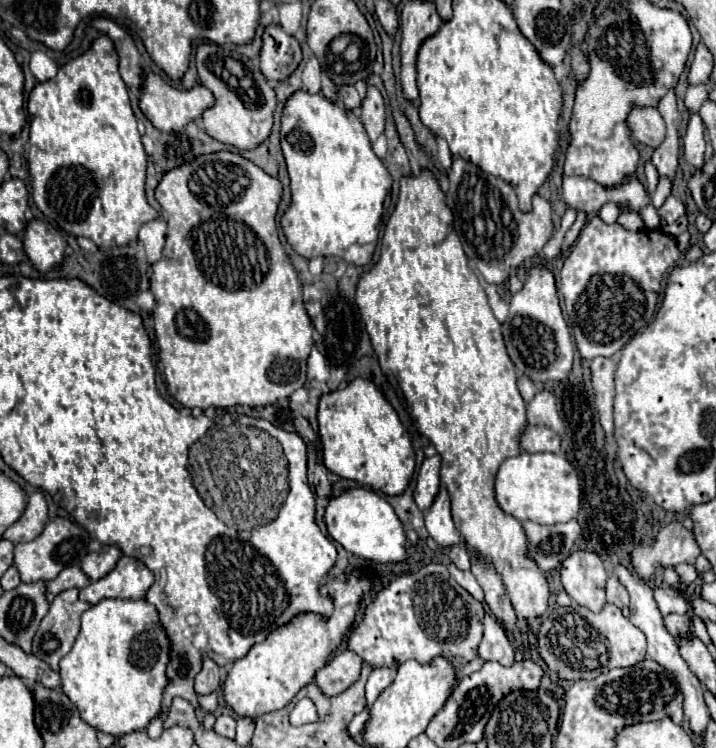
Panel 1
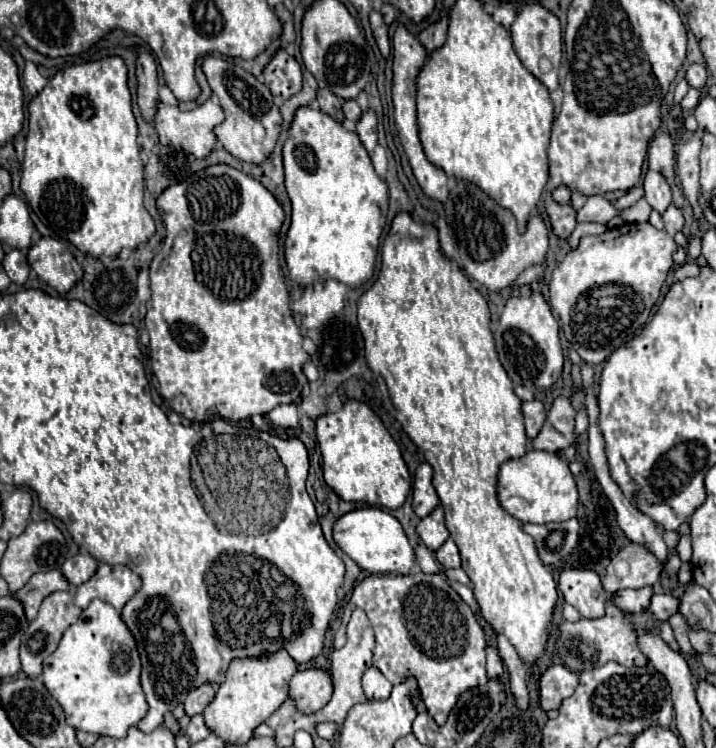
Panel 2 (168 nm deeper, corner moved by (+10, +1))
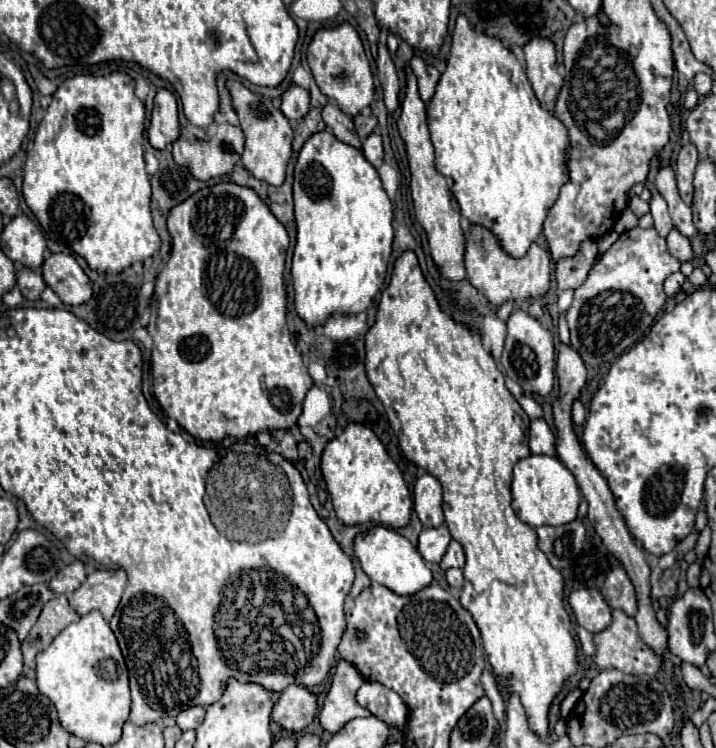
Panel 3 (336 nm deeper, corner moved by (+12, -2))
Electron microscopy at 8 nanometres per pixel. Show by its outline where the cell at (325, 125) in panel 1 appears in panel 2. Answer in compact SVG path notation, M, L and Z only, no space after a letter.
M302 105L296 109L292 125L288 129L282 159L286 191L292 201L292 219L284 241L284 257L290 277L300 285L312 285L314 281L328 277L352 287L362 285L372 277L388 211L388 185L382 177L376 175L370 157L362 147L362 141L354 131L344 129L340 121L318 109Z

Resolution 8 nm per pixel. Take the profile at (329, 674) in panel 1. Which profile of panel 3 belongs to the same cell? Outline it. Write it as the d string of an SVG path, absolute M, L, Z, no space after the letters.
M290 684L278 696L274 710L272 710L272 720L288 732L292 730L302 732L306 726L314 722L316 710L318 710L316 696L304 686Z

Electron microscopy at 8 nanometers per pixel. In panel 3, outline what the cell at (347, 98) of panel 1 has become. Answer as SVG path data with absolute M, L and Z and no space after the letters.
M358 114L358 116L354 118L356 132L358 132L358 136L360 136L362 140L364 140L364 138L368 138L368 134L372 134L372 132L374 132L376 124L378 124L378 118L376 118L374 114Z

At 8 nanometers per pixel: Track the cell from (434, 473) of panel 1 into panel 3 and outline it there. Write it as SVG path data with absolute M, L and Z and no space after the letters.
M424 474L418 478L414 486L414 510L424 528L436 528L444 522L442 488L434 476Z

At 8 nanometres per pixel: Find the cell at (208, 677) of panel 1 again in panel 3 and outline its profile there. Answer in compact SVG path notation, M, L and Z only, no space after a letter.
M198 706L198 708L188 708L188 710L184 710L184 712L180 712L178 716L176 716L176 724L178 724L178 728L184 732L184 730L196 730L198 726L200 726L200 722L204 720L204 708L202 706Z

